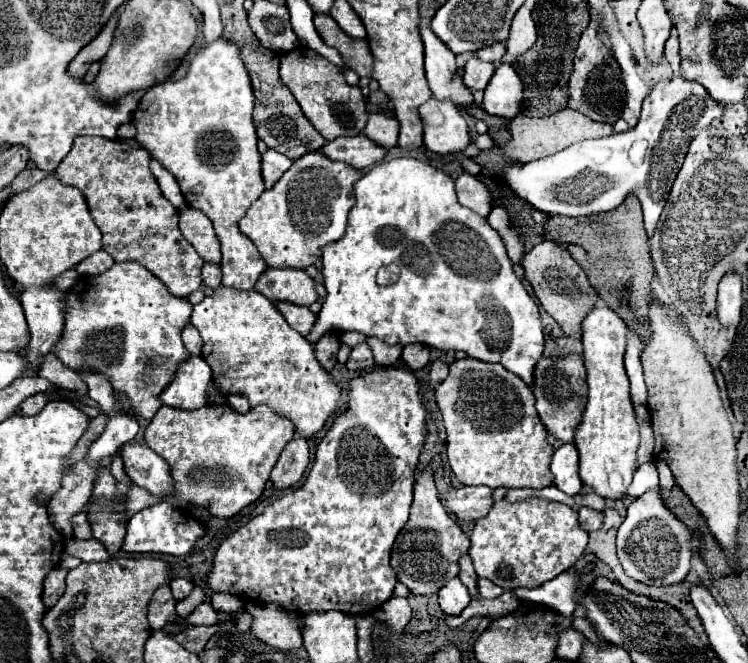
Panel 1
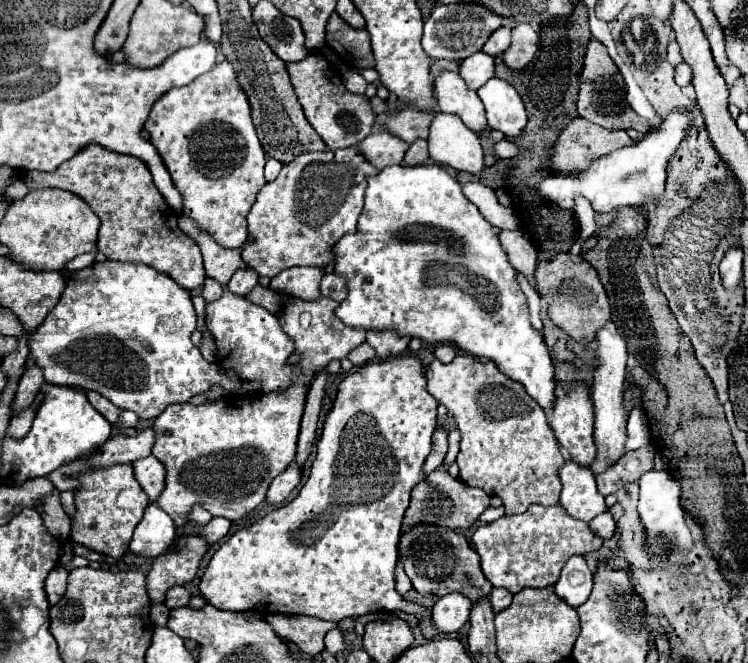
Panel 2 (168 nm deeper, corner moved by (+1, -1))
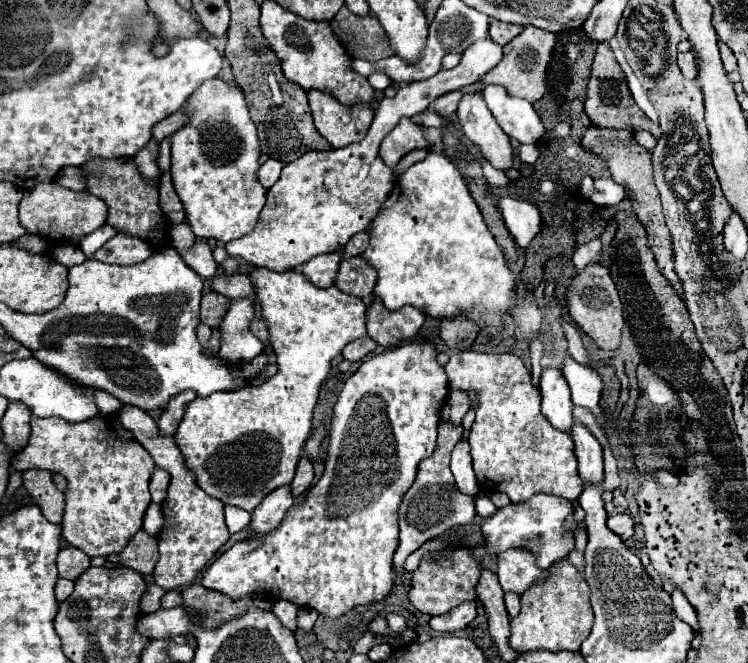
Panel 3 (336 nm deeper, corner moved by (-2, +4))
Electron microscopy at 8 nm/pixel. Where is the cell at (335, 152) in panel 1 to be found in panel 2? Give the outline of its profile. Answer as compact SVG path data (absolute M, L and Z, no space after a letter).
M381 129L381 131L365 137L357 147L361 149L361 153L365 155L365 159L371 165L375 165L377 169L385 169L387 165L403 161L403 155L409 149L409 143L405 143L403 139L393 137L389 131Z

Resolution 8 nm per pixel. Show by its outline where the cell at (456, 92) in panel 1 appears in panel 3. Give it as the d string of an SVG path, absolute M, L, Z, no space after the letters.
M462 94L456 116L466 138L482 148L482 154L494 168L506 170L512 166L510 138L490 114L482 94Z

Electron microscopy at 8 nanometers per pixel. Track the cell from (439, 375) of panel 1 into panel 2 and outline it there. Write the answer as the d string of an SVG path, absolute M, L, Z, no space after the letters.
M437 345L435 347L435 357L443 363L451 363L453 357L457 355L457 347L455 345Z

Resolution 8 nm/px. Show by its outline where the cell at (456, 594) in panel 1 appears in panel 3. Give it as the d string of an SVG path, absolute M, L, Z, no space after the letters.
M468 600L466 604L460 604L458 608L452 608L442 616L432 616L430 628L438 632L456 632L466 628L474 618L476 618L476 602Z

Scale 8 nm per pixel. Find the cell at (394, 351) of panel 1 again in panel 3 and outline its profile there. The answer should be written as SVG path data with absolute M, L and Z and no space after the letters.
M372 298L366 312L366 328L368 336L380 346L392 348L400 342L406 342L416 336L420 326L424 324L424 314L418 308L404 306L396 312L390 312L382 306L378 298Z

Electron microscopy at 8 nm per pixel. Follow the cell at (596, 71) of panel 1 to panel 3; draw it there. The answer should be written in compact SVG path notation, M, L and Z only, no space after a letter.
M600 42L596 48L596 58L592 64L592 74L590 74L590 82L588 82L588 94L586 94L586 102L584 102L584 110L588 114L588 118L598 124L598 126L608 126L608 128L626 128L630 132L636 130L648 130L652 132L654 138L662 136L660 124L652 122L636 104L634 98L630 96L624 72L620 68L620 64L614 58L614 52L610 50L608 42Z

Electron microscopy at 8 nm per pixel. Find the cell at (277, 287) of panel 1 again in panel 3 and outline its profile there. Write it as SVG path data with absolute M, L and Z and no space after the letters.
M340 252L332 254L320 254L308 262L304 262L298 270L304 274L306 280L310 280L318 288L330 288L334 284L334 274L338 270L338 264L342 260Z

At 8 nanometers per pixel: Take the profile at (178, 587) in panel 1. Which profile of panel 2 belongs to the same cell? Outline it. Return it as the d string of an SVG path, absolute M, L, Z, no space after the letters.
M171 587L171 591L167 591L167 599L165 605L169 609L177 609L177 607L185 607L189 603L191 593L185 587Z

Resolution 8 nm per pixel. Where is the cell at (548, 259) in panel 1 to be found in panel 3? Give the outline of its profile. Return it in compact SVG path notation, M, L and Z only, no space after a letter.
M588 264L582 272L578 272L570 286L566 288L566 306L570 318L576 322L576 326L590 336L602 350L616 350L620 344L620 332L624 326L622 316L622 302L618 296L618 290L610 278L608 268L600 264Z

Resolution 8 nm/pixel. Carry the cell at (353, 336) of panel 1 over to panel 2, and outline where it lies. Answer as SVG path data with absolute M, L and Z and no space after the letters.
M285 297L283 309L277 315L283 331L293 339L295 353L301 357L299 363L295 363L295 375L291 379L291 385L285 391L275 393L253 393L249 397L241 395L225 395L217 401L209 401L203 405L191 405L191 403L173 403L161 413L153 429L157 433L157 441L153 447L153 455L167 467L167 485L157 499L157 505L171 515L175 525L187 523L189 509L193 505L205 507L211 515L227 517L231 521L237 521L245 515L249 515L263 499L271 485L271 481L283 473L295 459L297 449L297 437L301 427L301 417L305 409L305 399L309 385L313 377L327 367L333 359L343 359L351 349L361 345L365 341L365 331L361 327L347 327L339 317L335 315L335 309L339 307L337 301L321 297L315 301L303 301L297 297Z

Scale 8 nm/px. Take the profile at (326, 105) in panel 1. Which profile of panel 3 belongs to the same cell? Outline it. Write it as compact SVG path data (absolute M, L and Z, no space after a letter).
M308 90L306 96L312 108L314 124L332 148L344 148L366 136L374 116L368 104L356 102L354 106L344 106L324 90Z

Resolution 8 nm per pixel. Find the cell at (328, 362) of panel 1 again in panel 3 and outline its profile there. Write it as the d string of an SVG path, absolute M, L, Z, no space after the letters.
M304 456L304 458L300 458L300 462L298 462L298 466L296 466L296 476L294 476L292 484L290 484L292 494L294 494L294 496L300 496L300 494L312 484L312 478L314 478L312 462Z

